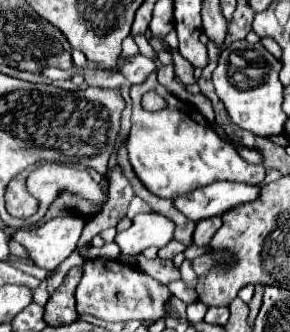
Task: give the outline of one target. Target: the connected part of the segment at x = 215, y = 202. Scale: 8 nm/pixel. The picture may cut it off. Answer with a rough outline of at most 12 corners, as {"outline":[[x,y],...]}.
{"outline":[[215,182],[173,206],[189,220],[221,216],[259,196],[259,186]]}

